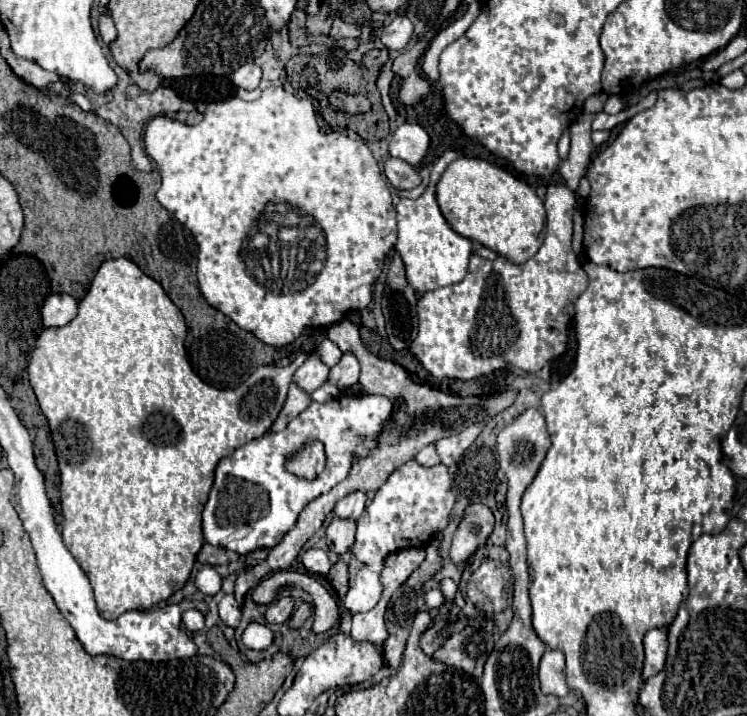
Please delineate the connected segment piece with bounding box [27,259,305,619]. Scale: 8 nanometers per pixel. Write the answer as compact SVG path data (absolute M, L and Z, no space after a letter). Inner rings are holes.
M129 259L105 261L99 267L99 271L97 271L97 275L95 275L87 295L85 295L85 299L79 303L77 317L71 323L67 323L65 327L45 329L37 337L35 351L33 351L31 363L27 367L29 381L31 381L31 387L33 387L35 395L37 395L41 413L49 421L51 437L53 437L53 443L55 443L57 459L59 459L59 473L61 473L61 487L59 487L59 491L61 491L61 509L63 509L63 521L65 521L63 523L63 541L65 541L67 549L71 549L71 555L81 565L85 575L89 577L89 581L93 585L93 591L95 591L97 609L99 609L101 617L105 617L105 619L117 619L125 611L139 611L139 609L147 611L147 609L153 609L161 601L167 601L175 591L185 587L185 583L187 583L187 579L191 575L191 569L195 565L197 553L205 545L203 525L201 525L201 511L203 511L203 507L207 503L207 497L209 497L209 491L213 487L213 471L215 471L217 463L221 459L225 459L225 455L231 455L237 447L245 445L249 439L259 439L265 433L269 433L271 425L277 419L277 399L279 399L279 411L281 411L281 407L285 405L285 399L287 399L287 389L289 389L291 377L293 377L295 369L305 361L305 353L303 353L287 367L271 365L275 349L271 345L261 343L253 333L239 329L237 323L233 323L221 311L217 311L211 305L207 305L207 301L205 301L205 297L201 295L199 289L187 289L185 295L177 295L177 291L185 291L185 287L199 287L197 285L197 271L157 271L157 273L159 273L159 283L161 285L157 281L153 281L151 277L147 277Z

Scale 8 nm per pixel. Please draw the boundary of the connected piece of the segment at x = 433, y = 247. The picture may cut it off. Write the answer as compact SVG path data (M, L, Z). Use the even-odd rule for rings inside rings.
M429 185L429 189L419 199L401 199L397 205L397 225L399 237L395 251L401 255L407 281L417 293L435 291L437 287L459 283L465 277L473 245L447 225L435 201L435 187Z

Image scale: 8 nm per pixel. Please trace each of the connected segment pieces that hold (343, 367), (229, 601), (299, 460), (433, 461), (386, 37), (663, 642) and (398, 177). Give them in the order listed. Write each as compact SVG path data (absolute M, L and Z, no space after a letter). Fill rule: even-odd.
M345 353L341 357L341 361L331 369L329 381L323 387L319 387L317 391L313 391L311 399L319 401L319 403L335 399L335 397L339 397L341 389L355 385L357 379L359 379L359 359L353 353Z
M225 595L219 603L219 617L221 621L231 627L231 629L237 629L239 625L239 619L241 619L241 607L239 603L235 601L235 595Z
M313 443L311 447L299 451L289 463L287 463L287 471L305 477L305 479L313 479L319 471L323 471L325 467L325 453L323 453L323 445L321 443Z
M427 445L425 449L421 449L415 459L417 459L423 467L433 467L433 465L439 465L439 463L441 463L441 459L439 459L439 455L437 455L437 451L435 451L435 445Z
M395 17L395 21L391 21L383 33L381 33L381 43L387 49L403 49L413 33L413 23L407 17Z
M651 629L645 639L645 663L641 671L641 681L649 679L651 675L657 675L663 665L665 665L665 655L667 655L667 633L663 629Z
M393 157L385 159L385 175L397 191L405 191L421 185L421 177L415 171L415 167L411 167L401 159L393 159Z

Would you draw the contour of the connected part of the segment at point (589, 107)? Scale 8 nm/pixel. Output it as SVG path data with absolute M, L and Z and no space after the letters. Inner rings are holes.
M607 93L591 95L591 97L585 101L583 111L585 111L585 113L601 113L601 111L603 111L603 105L605 105L605 101L607 101L607 99L609 99L609 95L607 95Z

